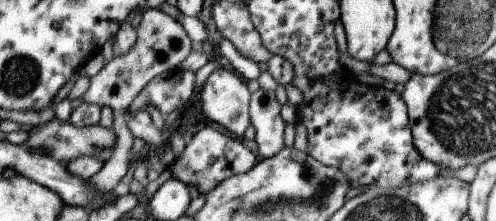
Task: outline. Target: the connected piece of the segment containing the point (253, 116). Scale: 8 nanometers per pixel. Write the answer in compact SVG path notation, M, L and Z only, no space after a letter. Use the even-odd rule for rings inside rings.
M259 88L252 92L249 98L249 123L254 128L254 142L258 154L262 158L272 157L283 148L284 121L280 118L280 105L276 102L273 91Z

